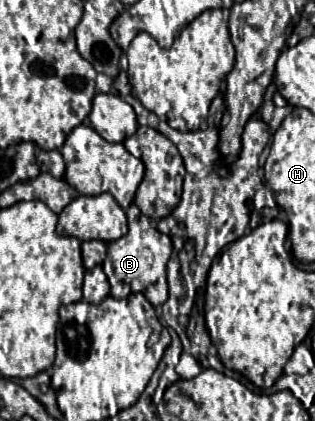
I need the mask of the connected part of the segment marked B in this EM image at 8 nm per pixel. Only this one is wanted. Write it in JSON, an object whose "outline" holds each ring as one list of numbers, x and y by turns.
{"outline":[[131,205,127,209,129,231,117,241,107,245,107,256,102,263,110,284,110,295,117,299,126,298,131,293,143,293,153,307,167,301,167,261,171,257,173,245,165,233,159,233,151,219,145,217,139,207]]}

